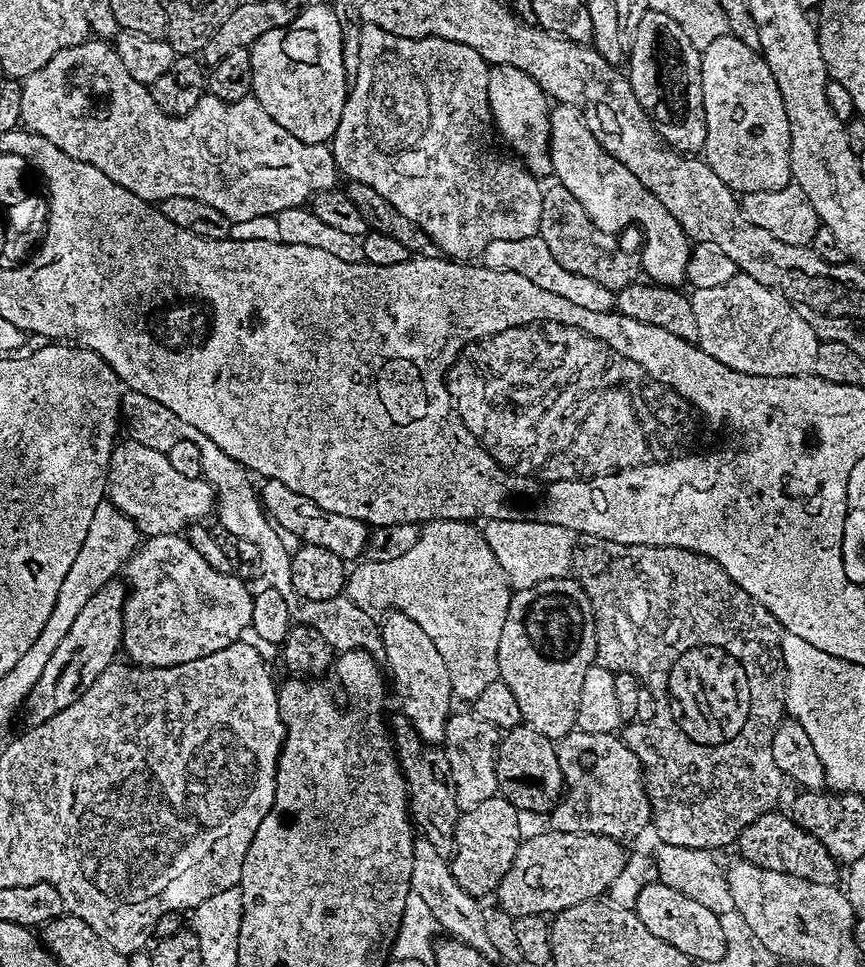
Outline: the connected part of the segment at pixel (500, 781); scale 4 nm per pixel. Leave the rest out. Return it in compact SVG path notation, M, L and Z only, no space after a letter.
M528 724L517 726L511 736L511 752L500 750L496 754L496 781L501 795L524 812L557 805L568 786L567 761L562 757L562 749L551 743L542 731Z

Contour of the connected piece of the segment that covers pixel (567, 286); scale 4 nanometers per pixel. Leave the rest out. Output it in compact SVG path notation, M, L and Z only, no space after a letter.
M537 234L521 240L494 242L487 250L487 263L493 268L499 268L501 272L522 274L526 278L533 280L534 283L542 285L546 290L564 296L578 306L586 306L588 310L594 310L595 312L613 311L613 289L605 288L603 284L598 283L594 278L586 278L582 274L578 274L573 268L569 268L567 263L561 262L558 256L558 261L556 261L551 246L542 237L543 235Z

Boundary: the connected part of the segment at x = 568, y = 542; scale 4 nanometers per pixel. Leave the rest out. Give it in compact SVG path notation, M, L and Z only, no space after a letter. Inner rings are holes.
M502 520L492 532L496 552L504 556L504 564L520 580L539 585L545 580L567 577L576 556L577 533L561 524L547 524L541 520Z

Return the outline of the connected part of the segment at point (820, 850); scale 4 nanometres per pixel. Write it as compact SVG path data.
M773 810L757 818L752 825L746 826L738 837L738 849L744 854L743 859L776 871L798 875L816 883L837 883L840 872L836 869L837 861L825 851L824 845L807 827L799 828L780 810Z

